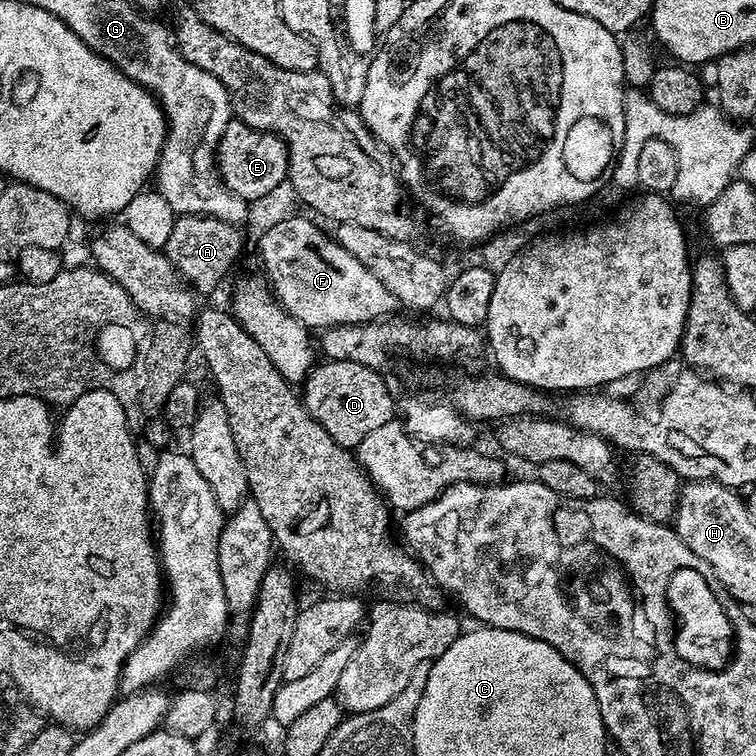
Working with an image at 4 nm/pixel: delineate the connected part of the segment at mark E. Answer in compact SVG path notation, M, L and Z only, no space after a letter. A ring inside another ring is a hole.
M233 118L226 126L219 144L216 146L215 169L220 173L220 178L225 187L232 191L238 198L245 202L251 200L264 200L276 187L282 185L288 179L288 147L281 136L275 136L272 132L263 132L246 122Z

